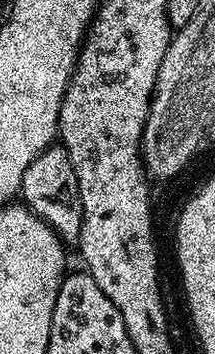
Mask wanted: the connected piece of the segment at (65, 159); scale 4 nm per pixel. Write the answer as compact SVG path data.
M62 146L46 148L41 154L37 154L37 158L33 158L33 162L29 162L29 170L25 170L23 175L21 200L58 234L60 240L78 241L83 221L81 194L77 190L77 174L73 170L73 162L66 148Z

